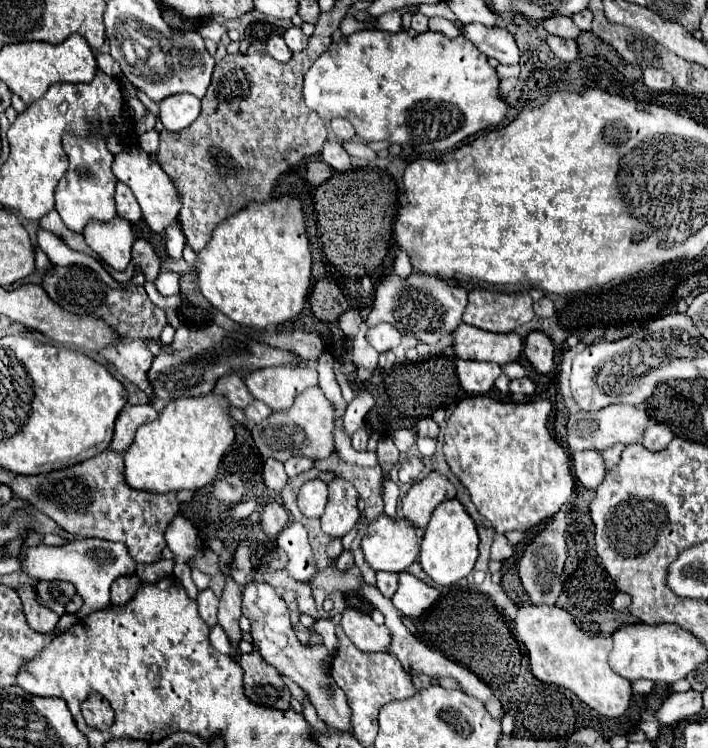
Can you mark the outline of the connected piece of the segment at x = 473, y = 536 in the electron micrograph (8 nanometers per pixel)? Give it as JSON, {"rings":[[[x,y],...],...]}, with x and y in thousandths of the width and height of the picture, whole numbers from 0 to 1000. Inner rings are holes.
{"rings":[[[645,664],[631,667],[609,689],[609,697],[600,707],[600,718],[595,726],[592,753],[614,779],[634,785],[668,763],[668,755],[674,750],[674,729],[677,729],[677,715],[671,697],[665,694],[665,689],[657,683],[657,678]]]}

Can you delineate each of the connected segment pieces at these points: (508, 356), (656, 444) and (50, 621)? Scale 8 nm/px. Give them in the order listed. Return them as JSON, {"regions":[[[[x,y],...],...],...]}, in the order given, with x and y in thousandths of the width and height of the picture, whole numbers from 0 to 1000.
{"regions":[[[[657,432],[640,445],[640,453],[645,477],[665,483],[716,488],[730,483],[739,469],[739,453],[730,445],[691,445]]],[[[917,566],[911,579],[908,579],[905,595],[914,598],[917,603],[934,603],[934,600],[939,600],[945,595],[945,590],[951,584],[953,582],[951,582],[951,576],[942,568],[936,568],[936,566]]],[[[27,782],[24,787],[24,795],[30,798],[32,803],[32,817],[35,817],[35,825],[38,825],[38,833],[55,844],[55,846],[69,846],[75,844],[75,838],[81,836],[83,825],[64,809],[58,809],[52,803],[52,790],[47,782]]]]}

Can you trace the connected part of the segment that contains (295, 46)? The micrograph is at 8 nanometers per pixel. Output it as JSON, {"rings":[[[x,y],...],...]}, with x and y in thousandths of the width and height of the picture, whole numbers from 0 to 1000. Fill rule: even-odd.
{"rings":[[[411,36],[411,39],[405,39],[405,41],[400,44],[400,52],[403,52],[405,63],[408,63],[414,71],[428,68],[428,66],[434,63],[434,49],[428,47],[428,41],[425,41],[422,36]]]}

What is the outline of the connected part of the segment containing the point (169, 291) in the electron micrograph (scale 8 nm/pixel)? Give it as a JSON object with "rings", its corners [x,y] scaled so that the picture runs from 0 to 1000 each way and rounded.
{"rings":[[[243,365],[243,368],[226,368],[225,378],[218,378],[220,386],[230,396],[242,396],[253,392],[253,366]]]}

